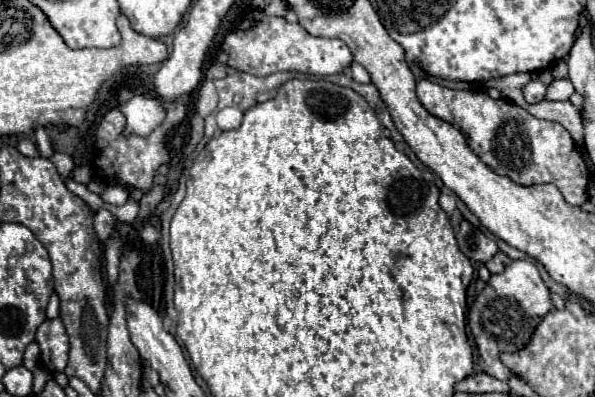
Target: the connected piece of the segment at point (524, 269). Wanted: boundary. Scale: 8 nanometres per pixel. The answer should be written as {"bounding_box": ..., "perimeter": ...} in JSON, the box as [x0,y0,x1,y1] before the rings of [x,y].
{"bounding_box":[473,261,551,381],"perimeter":[[[511,261],[507,269],[499,275],[491,275],[483,293],[475,299],[475,313],[479,317],[481,329],[473,329],[473,337],[479,349],[479,355],[485,361],[485,373],[507,381],[513,373],[499,361],[499,353],[517,351],[527,345],[535,325],[549,313],[551,299],[549,289],[545,287],[533,261]]]}

